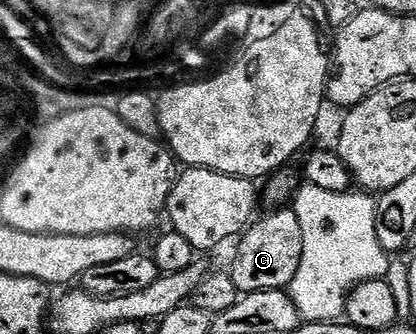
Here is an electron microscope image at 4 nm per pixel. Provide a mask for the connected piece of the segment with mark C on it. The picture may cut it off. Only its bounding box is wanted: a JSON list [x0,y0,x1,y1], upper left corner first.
[227,208,303,295]

